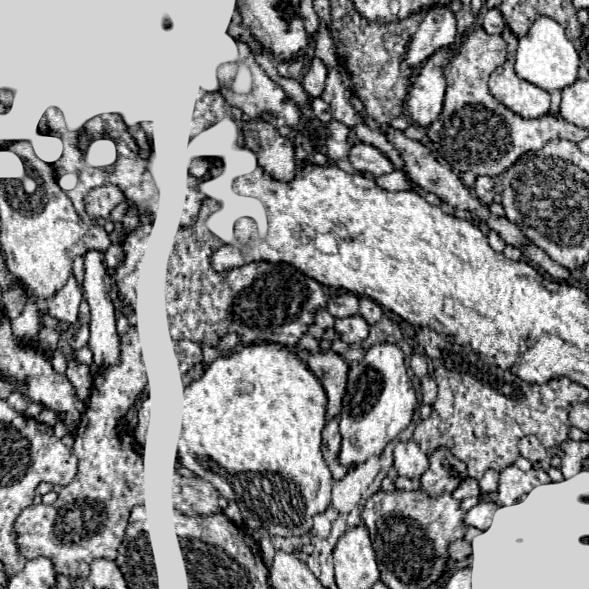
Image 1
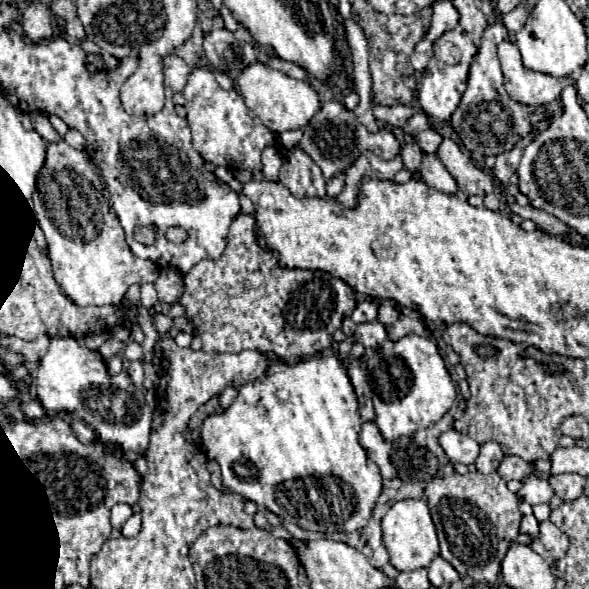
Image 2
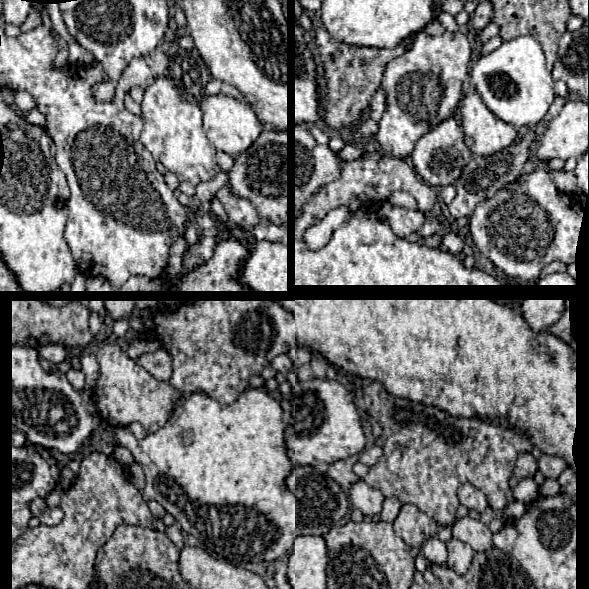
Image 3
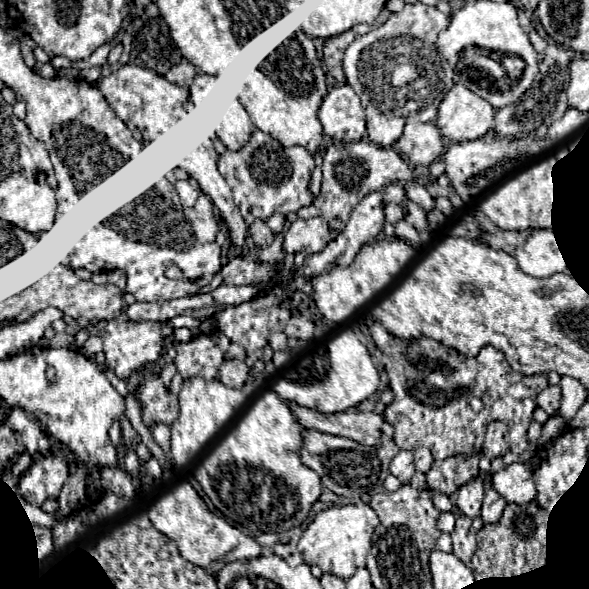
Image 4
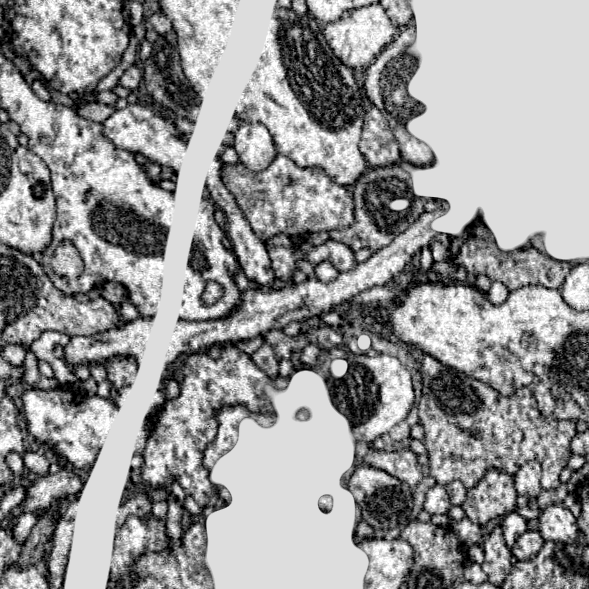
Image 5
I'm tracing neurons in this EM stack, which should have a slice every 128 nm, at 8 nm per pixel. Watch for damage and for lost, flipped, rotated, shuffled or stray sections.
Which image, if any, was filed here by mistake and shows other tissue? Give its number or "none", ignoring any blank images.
none

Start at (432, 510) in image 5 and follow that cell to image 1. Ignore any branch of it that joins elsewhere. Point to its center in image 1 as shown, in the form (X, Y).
(408, 459)

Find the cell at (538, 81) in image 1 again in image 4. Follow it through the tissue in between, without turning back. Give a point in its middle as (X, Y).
(483, 24)

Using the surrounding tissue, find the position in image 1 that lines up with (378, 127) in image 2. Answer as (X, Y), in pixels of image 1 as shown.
(356, 132)

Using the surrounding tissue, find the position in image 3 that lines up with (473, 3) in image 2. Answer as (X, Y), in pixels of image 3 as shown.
(442, 43)

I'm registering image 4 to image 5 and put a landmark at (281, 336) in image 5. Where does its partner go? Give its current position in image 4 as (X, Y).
(254, 317)

